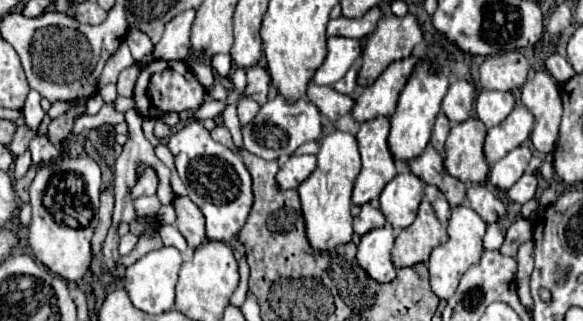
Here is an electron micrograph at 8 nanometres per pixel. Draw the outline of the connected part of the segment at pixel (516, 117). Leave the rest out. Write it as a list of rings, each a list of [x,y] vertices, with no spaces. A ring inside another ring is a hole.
[[[519,105],[507,115],[503,123],[489,129],[485,137],[487,163],[493,165],[501,157],[505,157],[511,149],[519,147],[531,135],[533,123],[535,123],[533,113],[525,105]]]

